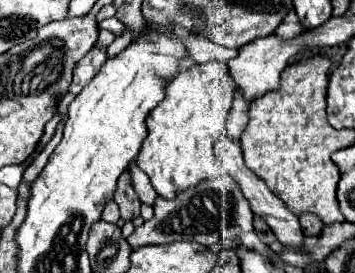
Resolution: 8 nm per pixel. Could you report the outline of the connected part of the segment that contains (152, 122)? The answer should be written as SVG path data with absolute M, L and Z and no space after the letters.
M209 61L181 71L167 87L167 97L149 113L149 135L137 155L137 165L149 175L157 195L173 199L179 191L197 185L203 179L217 177L215 141L225 133L225 121L235 95L235 81L227 65Z

